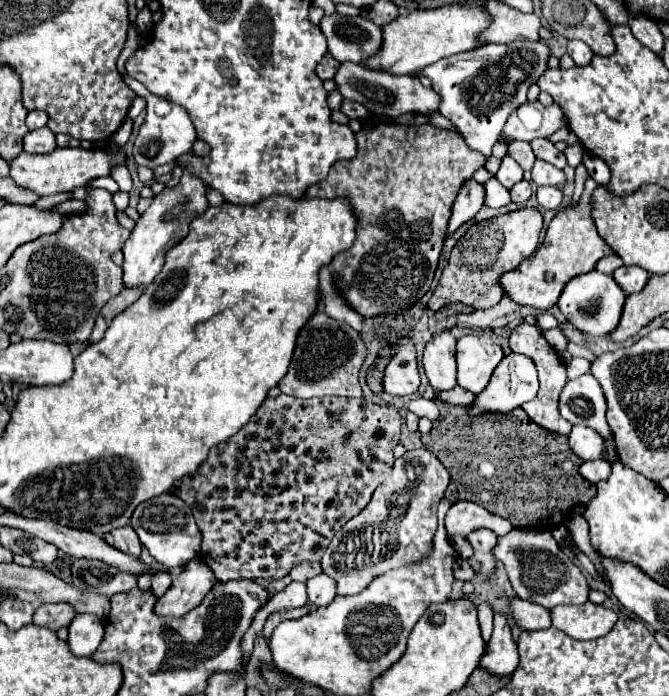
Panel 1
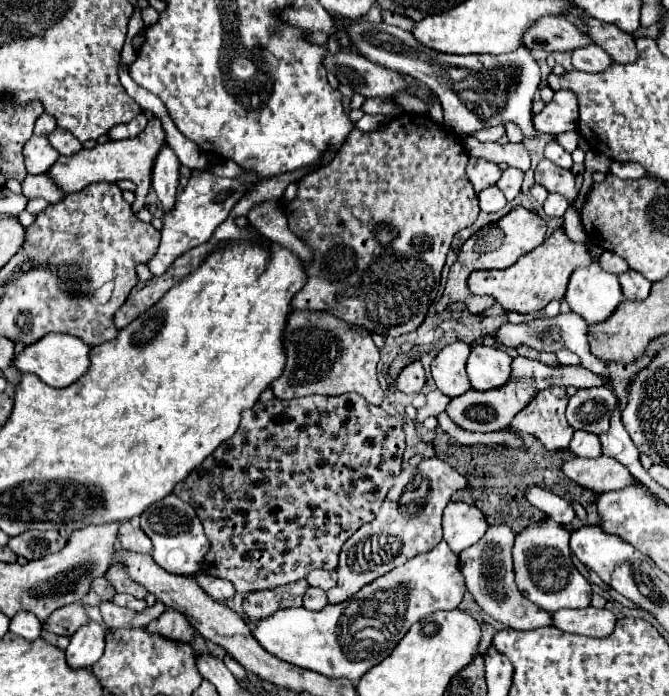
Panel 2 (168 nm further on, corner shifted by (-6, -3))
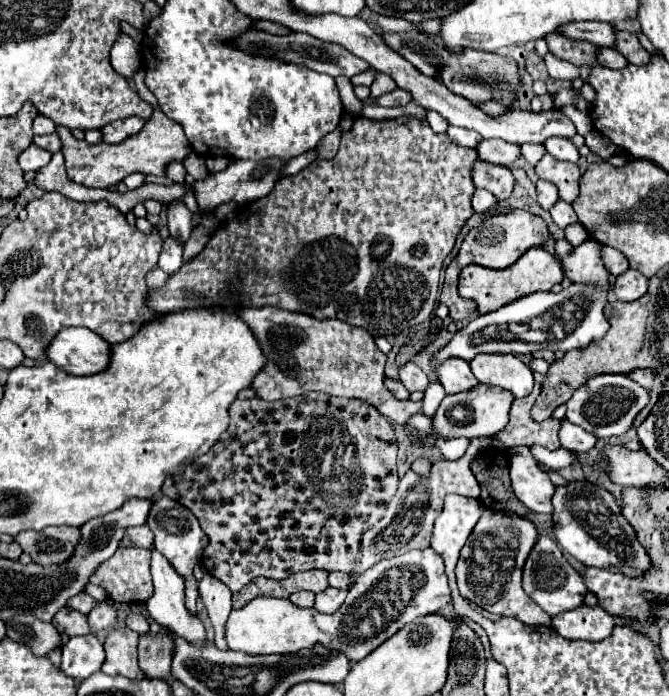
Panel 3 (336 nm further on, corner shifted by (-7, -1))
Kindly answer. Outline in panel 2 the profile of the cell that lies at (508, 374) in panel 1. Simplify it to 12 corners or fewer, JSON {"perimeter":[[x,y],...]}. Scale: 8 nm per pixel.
{"perimeter":[[518,356],[506,386],[470,388],[446,414],[462,430],[498,432],[550,384],[602,386],[576,366]]}

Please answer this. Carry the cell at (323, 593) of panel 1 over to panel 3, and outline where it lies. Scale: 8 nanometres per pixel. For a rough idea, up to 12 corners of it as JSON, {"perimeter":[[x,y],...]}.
{"perimeter":[[301,590],[289,598],[299,608],[315,604],[315,592]]}

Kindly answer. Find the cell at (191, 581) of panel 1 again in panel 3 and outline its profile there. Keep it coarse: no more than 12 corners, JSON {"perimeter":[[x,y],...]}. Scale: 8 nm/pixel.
{"perimeter":[[165,632],[139,638],[147,678],[169,678],[175,640]]}

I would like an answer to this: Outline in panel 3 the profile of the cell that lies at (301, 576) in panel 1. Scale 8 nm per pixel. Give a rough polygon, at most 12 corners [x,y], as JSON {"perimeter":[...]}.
{"perimeter":[[329,572],[329,586],[347,590],[351,580],[343,572]]}

